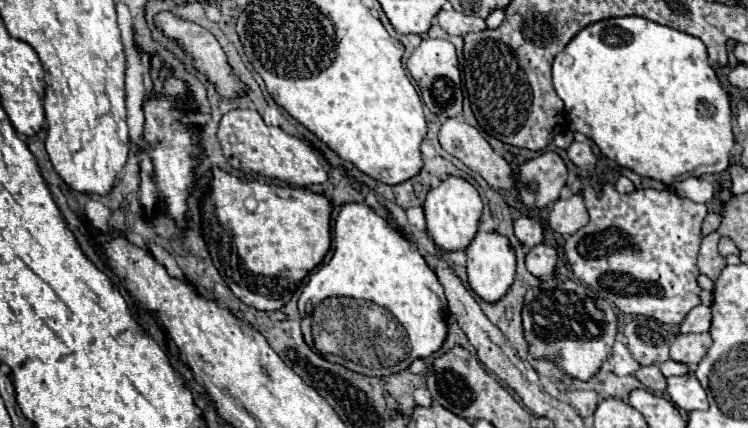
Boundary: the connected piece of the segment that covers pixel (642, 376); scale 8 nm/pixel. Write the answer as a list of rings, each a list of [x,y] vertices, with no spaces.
[[[657,364],[641,366],[641,368],[635,372],[635,376],[637,376],[637,380],[639,380],[645,388],[649,388],[649,390],[653,390],[653,392],[665,392],[665,388],[667,388],[665,376],[661,374],[661,370],[659,370]]]

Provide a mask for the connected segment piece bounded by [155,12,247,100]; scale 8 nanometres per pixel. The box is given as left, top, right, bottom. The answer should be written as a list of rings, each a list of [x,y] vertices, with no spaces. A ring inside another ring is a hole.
[[[161,12],[161,14],[157,14],[155,20],[157,20],[157,26],[163,28],[163,32],[165,32],[169,38],[175,38],[175,40],[183,46],[183,50],[193,56],[195,68],[201,70],[201,72],[217,86],[217,92],[219,92],[221,96],[233,100],[233,98],[237,98],[237,96],[241,96],[241,94],[247,92],[245,86],[233,76],[231,66],[229,66],[229,62],[227,62],[227,56],[225,56],[225,52],[221,50],[217,38],[215,38],[211,32],[207,32],[205,28],[201,28],[201,26],[197,26],[197,24],[193,24],[193,22],[181,20],[181,18],[173,16],[171,12]]]

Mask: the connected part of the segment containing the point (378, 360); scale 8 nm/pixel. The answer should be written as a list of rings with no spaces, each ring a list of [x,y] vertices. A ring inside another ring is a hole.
[[[349,202],[341,208],[333,232],[335,252],[331,260],[309,276],[299,298],[301,330],[308,346],[314,352],[319,350],[329,362],[377,378],[407,370],[413,360],[437,352],[447,336],[447,324],[441,316],[447,300],[417,246],[361,202]]]

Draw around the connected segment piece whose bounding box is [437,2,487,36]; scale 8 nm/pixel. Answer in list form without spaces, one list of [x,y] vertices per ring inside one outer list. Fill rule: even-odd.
[[[449,2],[443,4],[443,8],[437,14],[437,24],[451,36],[465,36],[469,32],[481,32],[485,30],[485,20],[475,18],[475,16],[465,16],[457,10],[453,10],[453,6]]]

